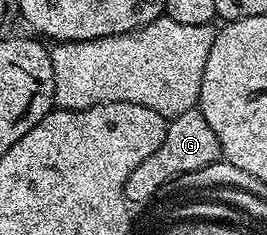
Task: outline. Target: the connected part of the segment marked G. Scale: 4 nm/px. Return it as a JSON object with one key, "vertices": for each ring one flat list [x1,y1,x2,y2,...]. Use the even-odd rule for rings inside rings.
{"vertices":[[197,108,189,112,181,112,181,116,170,119,167,123,165,140,161,140,161,148,153,152,129,172,129,180,125,180,125,192,128,203,132,207,147,202,151,197,158,195,170,181,184,176,185,173,196,172,197,169,206,168,221,158,223,149,213,133,213,128,205,121,205,116]]}

